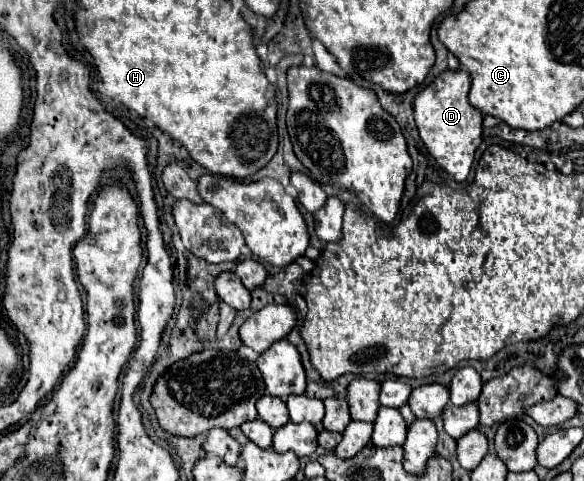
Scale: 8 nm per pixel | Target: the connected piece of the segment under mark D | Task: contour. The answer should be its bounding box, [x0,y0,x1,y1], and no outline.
[413,67,483,181]

